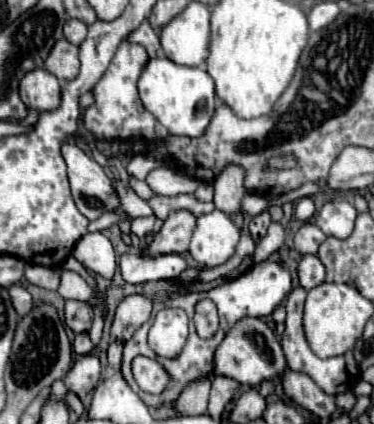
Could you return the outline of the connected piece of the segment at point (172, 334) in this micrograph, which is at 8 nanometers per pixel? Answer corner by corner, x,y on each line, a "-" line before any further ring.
161,309
149,331
149,347
159,357
177,357
189,337
187,323
189,319
183,309

